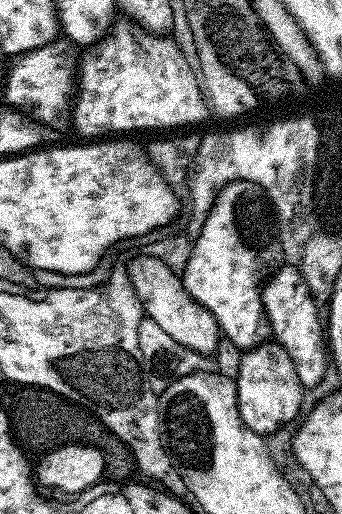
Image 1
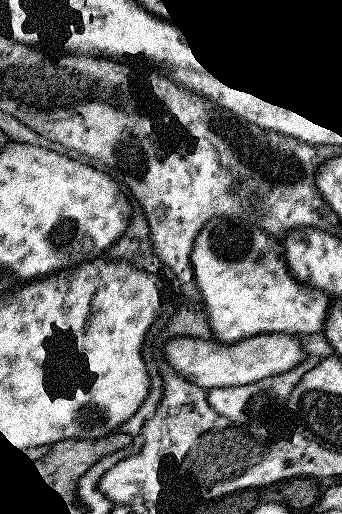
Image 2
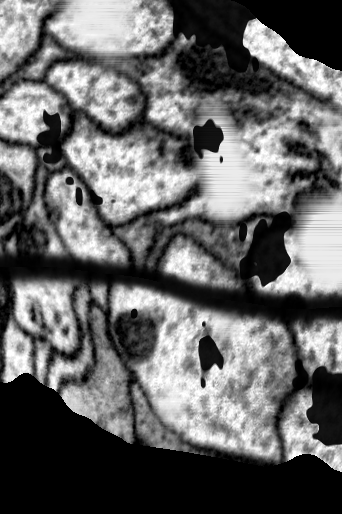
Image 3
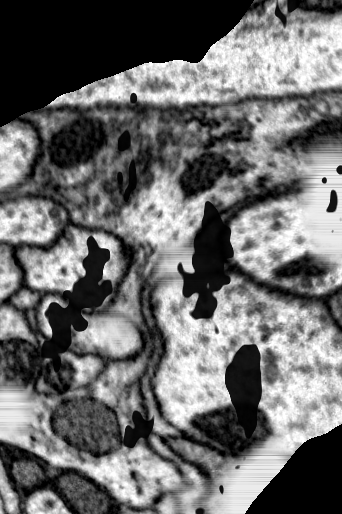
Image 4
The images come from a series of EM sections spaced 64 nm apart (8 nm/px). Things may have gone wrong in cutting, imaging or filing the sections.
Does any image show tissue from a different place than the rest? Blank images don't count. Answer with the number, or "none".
none

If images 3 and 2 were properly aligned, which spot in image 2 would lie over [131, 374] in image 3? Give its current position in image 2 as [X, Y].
[68, 445]

